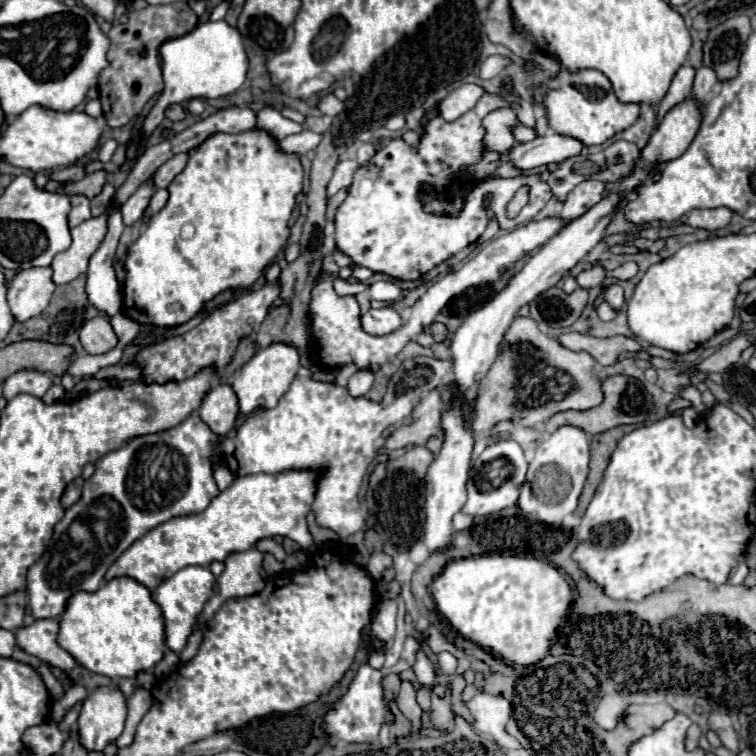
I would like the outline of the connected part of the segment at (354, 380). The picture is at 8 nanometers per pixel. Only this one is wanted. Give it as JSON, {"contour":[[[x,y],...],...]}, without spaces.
{"contour":[[[358,370],[350,380],[348,380],[348,392],[358,398],[366,396],[374,384],[374,374],[370,370]]]}

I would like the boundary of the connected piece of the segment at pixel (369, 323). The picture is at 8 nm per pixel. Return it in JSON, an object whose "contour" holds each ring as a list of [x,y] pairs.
{"contour":[[[380,308],[380,310],[370,310],[366,314],[362,314],[362,328],[368,334],[374,336],[384,336],[394,332],[396,328],[400,328],[400,314],[394,308]]]}

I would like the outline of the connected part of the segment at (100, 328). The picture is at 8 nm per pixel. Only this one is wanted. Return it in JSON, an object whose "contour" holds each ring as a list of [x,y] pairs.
{"contour":[[[96,316],[86,320],[80,328],[80,342],[88,354],[104,354],[116,346],[116,334],[110,326],[110,320]]]}

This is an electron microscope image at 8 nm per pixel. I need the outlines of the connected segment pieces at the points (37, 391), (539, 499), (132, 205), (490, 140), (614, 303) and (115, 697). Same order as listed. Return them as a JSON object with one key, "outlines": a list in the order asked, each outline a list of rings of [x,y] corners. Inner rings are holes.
{"outlines":[[[[22,370],[22,372],[12,374],[4,382],[4,398],[10,400],[20,392],[42,398],[50,386],[52,386],[52,376],[44,372],[36,372],[36,370]]],[[[560,426],[548,440],[538,444],[536,456],[528,468],[528,480],[520,492],[518,506],[548,526],[560,526],[578,506],[578,496],[588,476],[590,438],[576,426]]],[[[148,178],[144,184],[140,184],[140,188],[128,198],[128,202],[122,206],[122,218],[126,226],[132,226],[138,218],[142,218],[152,194],[156,192],[156,186],[152,182],[152,178]]],[[[500,108],[490,112],[482,120],[484,128],[484,150],[486,152],[506,152],[514,146],[514,136],[510,132],[516,126],[516,116],[510,108]]],[[[614,284],[604,292],[604,302],[608,302],[614,310],[620,310],[624,306],[624,290],[622,286]]],[[[98,688],[82,704],[78,718],[80,744],[88,752],[102,752],[122,734],[126,700],[116,688]]]]}

